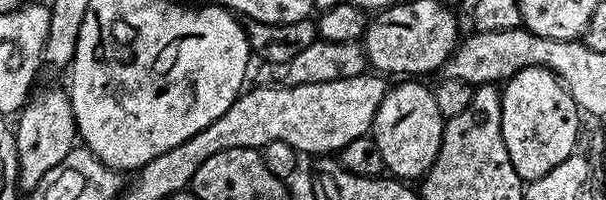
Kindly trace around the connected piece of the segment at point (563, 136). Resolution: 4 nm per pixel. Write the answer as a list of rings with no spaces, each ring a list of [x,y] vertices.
[[[539,66],[527,67],[504,82],[501,89],[501,126],[503,143],[507,143],[507,155],[511,155],[511,167],[521,177],[522,182],[530,183],[547,175],[553,167],[575,153],[578,148],[577,132],[581,129],[581,117],[575,99],[565,89],[565,84],[550,69]]]

